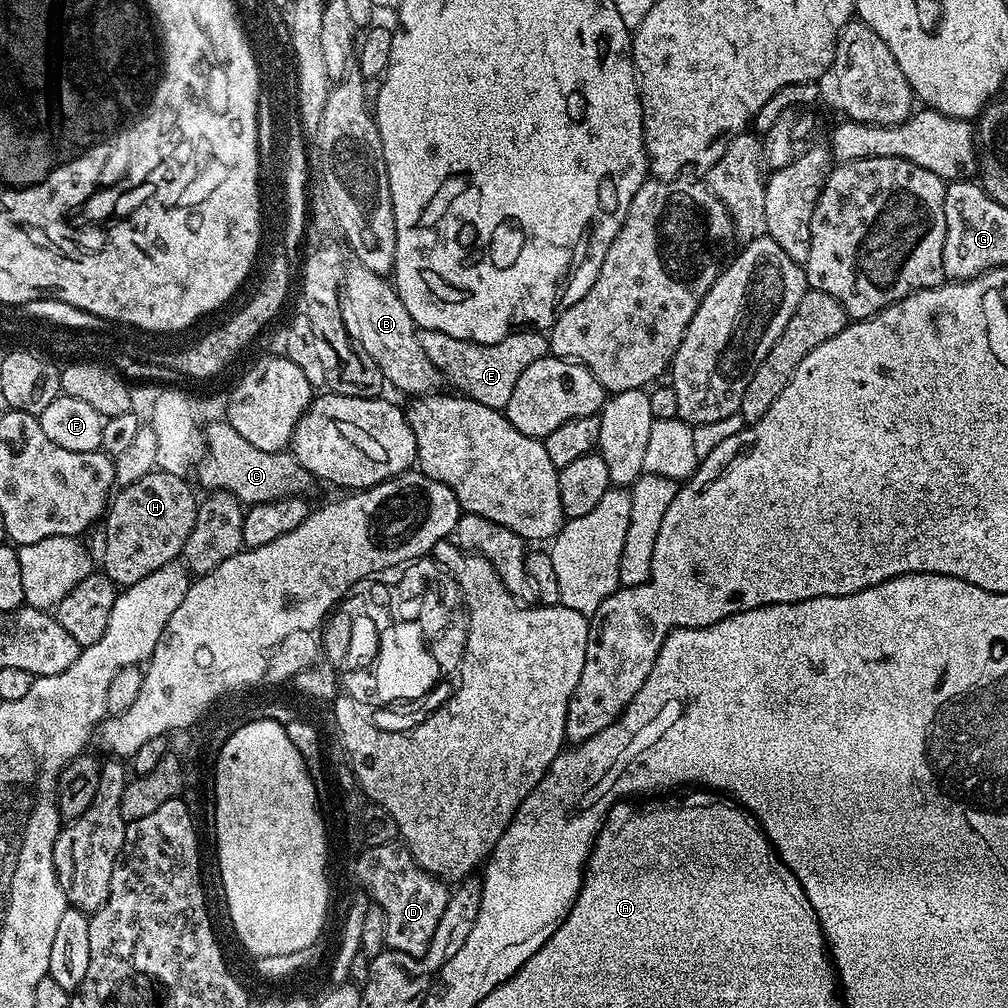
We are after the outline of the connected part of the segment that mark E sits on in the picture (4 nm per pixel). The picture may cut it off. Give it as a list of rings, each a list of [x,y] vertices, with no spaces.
[[[434,330],[421,331],[419,338],[426,358],[434,362],[445,381],[449,385],[452,383],[459,395],[469,396],[474,402],[499,410],[507,409],[510,394],[514,394],[514,385],[518,383],[518,378],[522,378],[522,370],[550,352],[549,337],[540,330],[516,330],[493,344],[450,338],[450,334]]]

